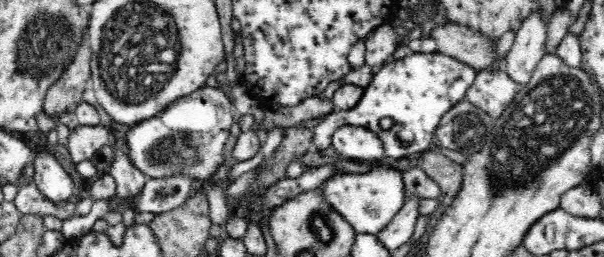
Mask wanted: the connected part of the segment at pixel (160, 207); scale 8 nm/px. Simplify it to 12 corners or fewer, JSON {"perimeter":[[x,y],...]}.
{"perimeter":[[188,174],[147,178],[130,199],[110,198],[108,213],[164,213],[192,195]]}

